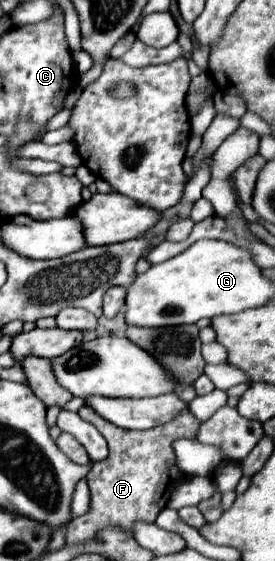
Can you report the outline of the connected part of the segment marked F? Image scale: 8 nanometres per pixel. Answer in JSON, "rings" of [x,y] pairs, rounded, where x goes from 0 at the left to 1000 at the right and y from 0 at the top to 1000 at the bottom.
{"rings":[[[298,722],[284,740],[320,747],[356,761],[400,797],[400,811],[378,822],[342,825],[335,840],[320,843],[320,868],[327,868],[327,907],[298,922],[269,922],[247,932],[240,968],[305,968],[327,961],[364,939],[429,936],[429,939],[480,939],[495,925],[560,932],[567,918],[604,904],[625,875],[669,857],[669,843],[640,829],[640,811],[625,804],[625,786],[640,783],[705,783],[720,772],[727,754],[691,733],[662,733],[625,754],[589,761],[553,761],[531,768],[465,768],[436,765],[415,754],[393,754],[364,743],[335,725]]]}

